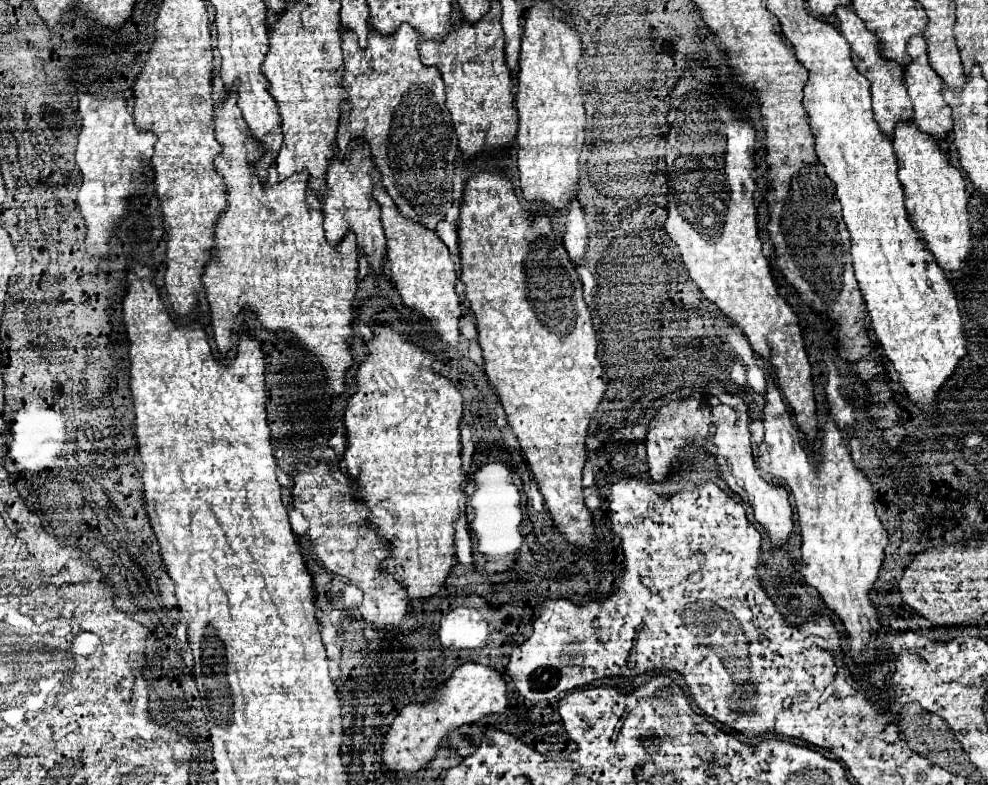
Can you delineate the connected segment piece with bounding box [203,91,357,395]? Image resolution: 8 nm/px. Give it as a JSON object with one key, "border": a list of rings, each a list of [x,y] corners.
{"border":[[[227,91],[223,99],[215,105],[213,115],[215,135],[217,141],[221,141],[223,151],[219,157],[215,157],[213,165],[215,171],[221,175],[225,183],[225,195],[227,195],[227,209],[223,215],[215,221],[215,245],[209,249],[209,263],[203,271],[203,285],[207,291],[207,301],[211,307],[211,323],[215,331],[215,343],[217,349],[225,355],[233,347],[233,327],[237,315],[243,311],[243,307],[253,309],[259,315],[259,321],[265,329],[273,333],[289,333],[295,341],[299,341],[303,347],[307,347],[317,361],[327,371],[329,381],[329,395],[339,395],[345,391],[345,371],[353,365],[353,357],[347,349],[349,339],[353,335],[351,331],[351,301],[357,291],[357,243],[353,235],[347,235],[339,247],[331,247],[327,243],[325,231],[323,231],[323,213],[321,213],[321,201],[307,191],[307,173],[299,171],[287,179],[277,179],[275,167],[269,169],[267,179],[261,181],[255,163],[263,157],[265,147],[263,143],[255,141],[249,133],[249,127],[245,119],[241,117],[235,91]]]}

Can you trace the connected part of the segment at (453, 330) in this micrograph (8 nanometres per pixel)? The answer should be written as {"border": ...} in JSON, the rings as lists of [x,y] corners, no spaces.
{"border":[[[373,165],[373,195],[381,205],[381,223],[387,237],[387,257],[391,263],[391,279],[395,281],[401,299],[407,307],[421,311],[427,319],[433,321],[433,329],[441,335],[441,339],[449,345],[457,345],[459,339],[459,317],[461,305],[455,293],[455,263],[449,257],[447,245],[439,239],[437,231],[421,225],[419,221],[407,219],[389,199],[387,191],[381,187],[379,169]]]}

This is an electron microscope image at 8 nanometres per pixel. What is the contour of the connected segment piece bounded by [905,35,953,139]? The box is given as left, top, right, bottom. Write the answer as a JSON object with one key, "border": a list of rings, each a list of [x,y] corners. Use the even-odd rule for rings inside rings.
{"border":[[[915,35],[907,43],[907,53],[911,57],[911,63],[907,63],[905,69],[905,83],[909,91],[909,99],[913,101],[913,121],[917,127],[925,133],[931,133],[933,137],[945,137],[953,129],[953,119],[951,119],[951,107],[945,103],[941,95],[941,77],[935,73],[935,69],[929,65],[927,59],[927,43],[923,35]]]}

